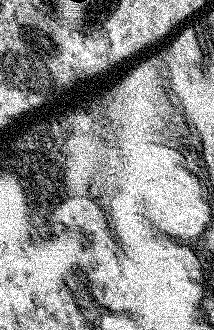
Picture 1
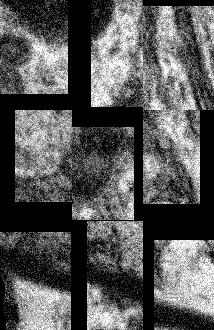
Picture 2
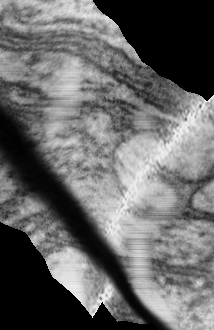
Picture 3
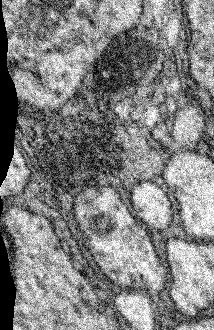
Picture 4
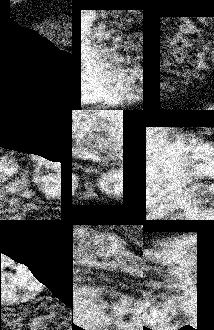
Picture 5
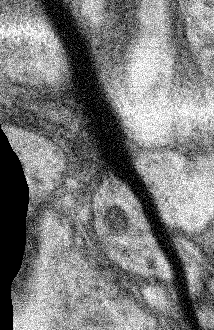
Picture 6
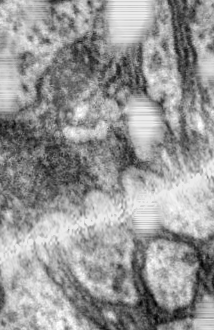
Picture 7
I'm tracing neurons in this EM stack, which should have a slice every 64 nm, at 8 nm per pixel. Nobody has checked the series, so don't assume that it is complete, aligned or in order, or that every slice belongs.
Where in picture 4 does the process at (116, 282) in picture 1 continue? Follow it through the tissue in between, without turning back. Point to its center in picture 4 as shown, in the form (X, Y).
(123, 250)

